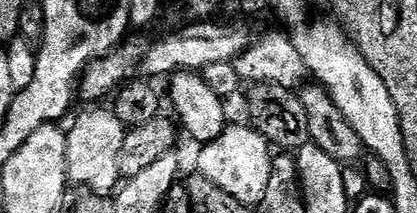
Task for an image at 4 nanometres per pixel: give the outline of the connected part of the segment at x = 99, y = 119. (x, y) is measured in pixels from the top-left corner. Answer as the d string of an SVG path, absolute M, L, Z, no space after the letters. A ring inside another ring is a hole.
M104 108L85 109L88 111L78 115L72 127L67 127L66 164L68 165L69 183L77 182L77 187L87 188L93 194L108 196L117 189L121 181L118 160L122 152L122 140L126 127L116 118L111 109L100 109Z

